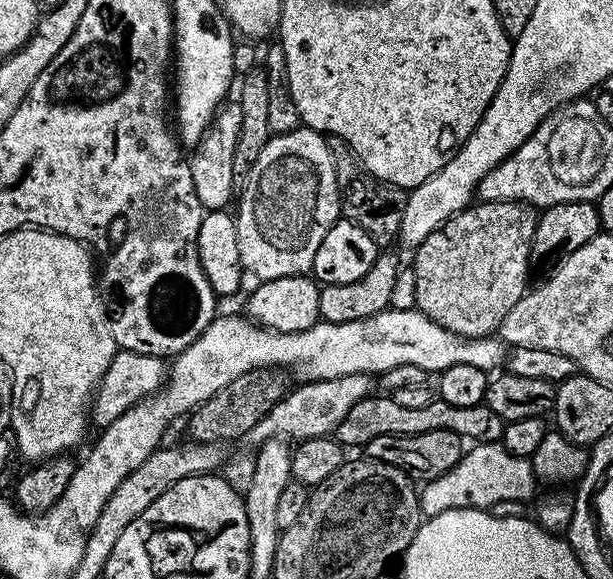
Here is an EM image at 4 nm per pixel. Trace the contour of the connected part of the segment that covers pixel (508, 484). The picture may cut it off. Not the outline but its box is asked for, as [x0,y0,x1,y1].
[419,441,521,518]

